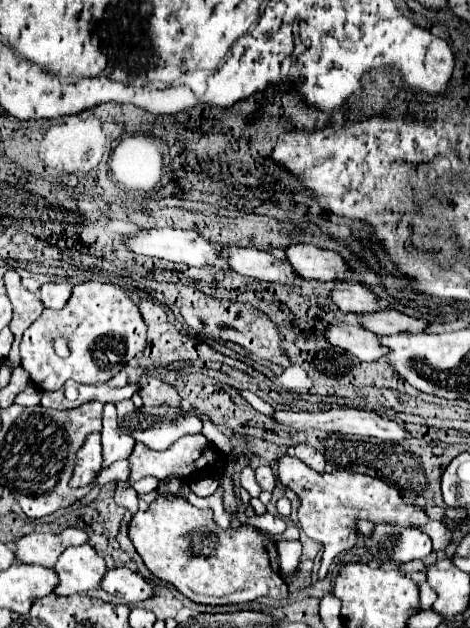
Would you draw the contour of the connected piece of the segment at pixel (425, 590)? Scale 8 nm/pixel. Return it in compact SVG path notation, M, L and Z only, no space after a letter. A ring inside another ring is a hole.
M427 581L423 585L419 585L419 591L421 591L421 609L431 609L435 599L437 599L437 593L431 591L431 587L427 585Z

